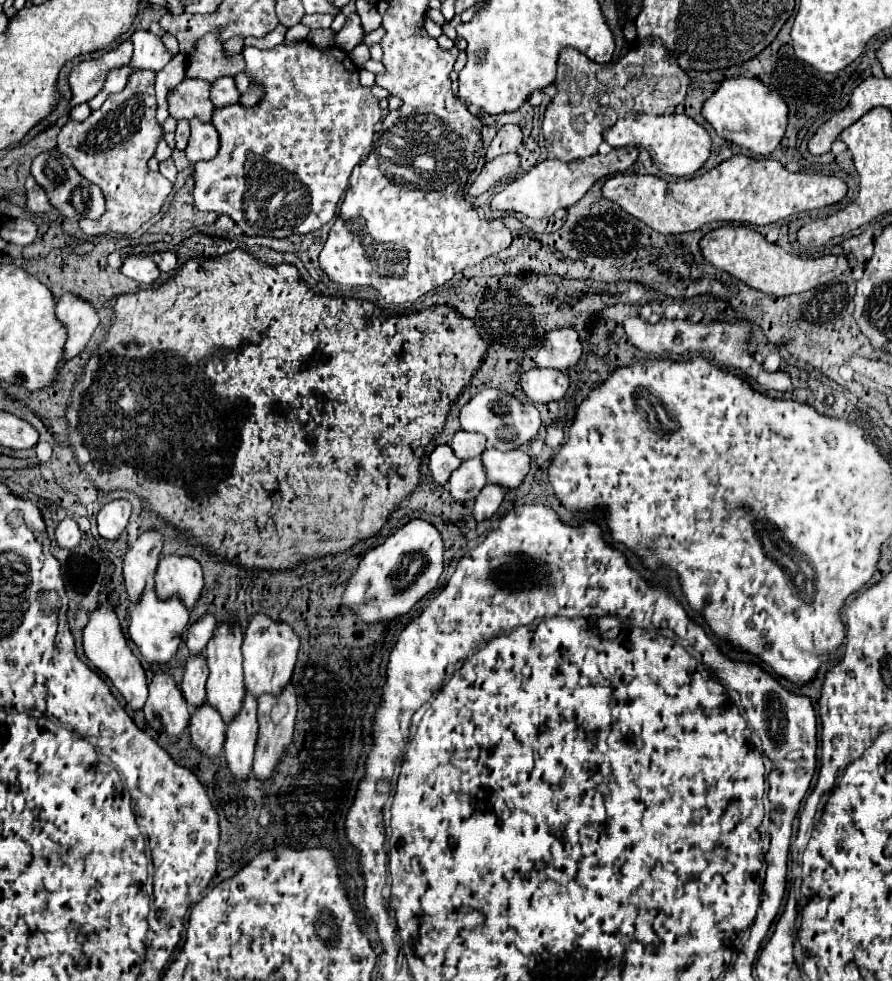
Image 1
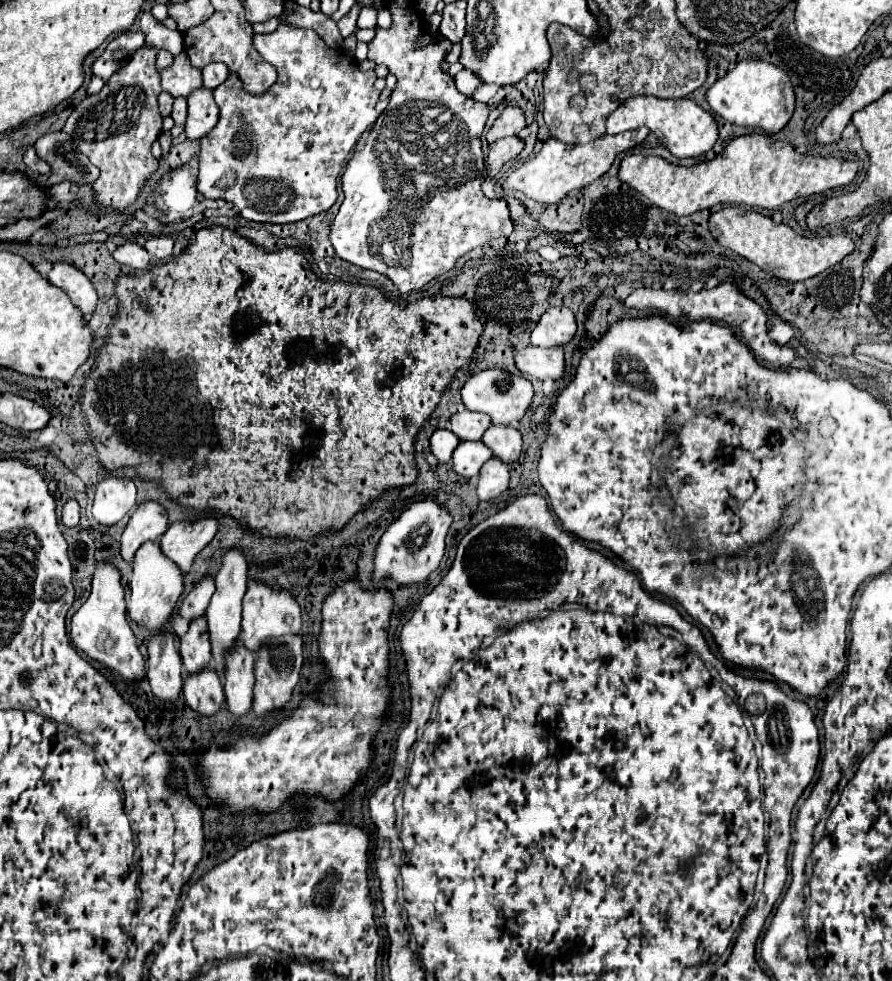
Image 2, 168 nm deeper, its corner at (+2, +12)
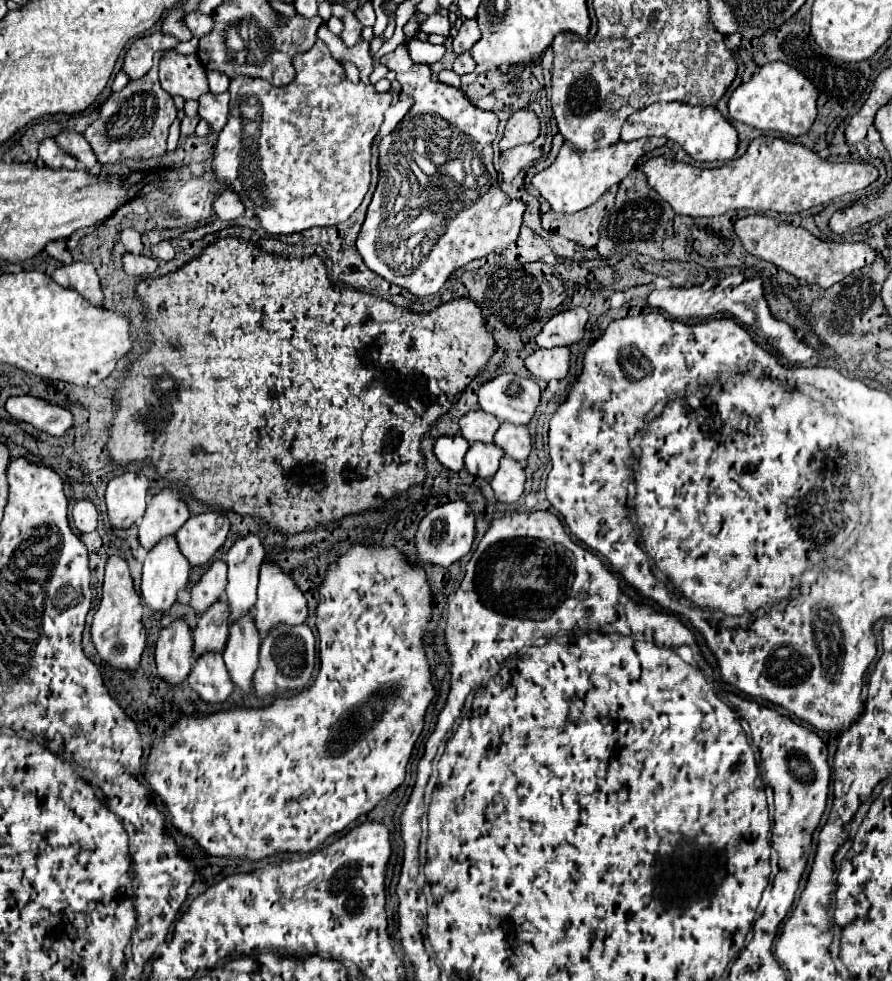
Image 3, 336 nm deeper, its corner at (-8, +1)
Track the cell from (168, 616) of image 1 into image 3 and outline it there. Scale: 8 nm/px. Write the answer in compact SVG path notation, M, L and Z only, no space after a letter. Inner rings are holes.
M176 538L158 542L144 560L142 598L152 612L166 612L178 602L178 592L188 584L188 560L182 558Z

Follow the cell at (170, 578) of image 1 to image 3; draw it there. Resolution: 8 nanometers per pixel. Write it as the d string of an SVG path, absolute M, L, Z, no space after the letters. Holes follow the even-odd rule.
M208 510L190 516L188 522L176 532L176 542L190 566L204 566L224 546L228 532L228 518L222 512Z

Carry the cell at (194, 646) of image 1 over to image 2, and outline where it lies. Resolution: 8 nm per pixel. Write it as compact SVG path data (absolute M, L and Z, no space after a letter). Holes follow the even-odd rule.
M204 577L198 585L194 585L194 589L186 595L186 599L182 601L182 605L178 607L178 615L192 621L200 615L206 613L206 607L210 603L214 595L214 579L212 577Z

